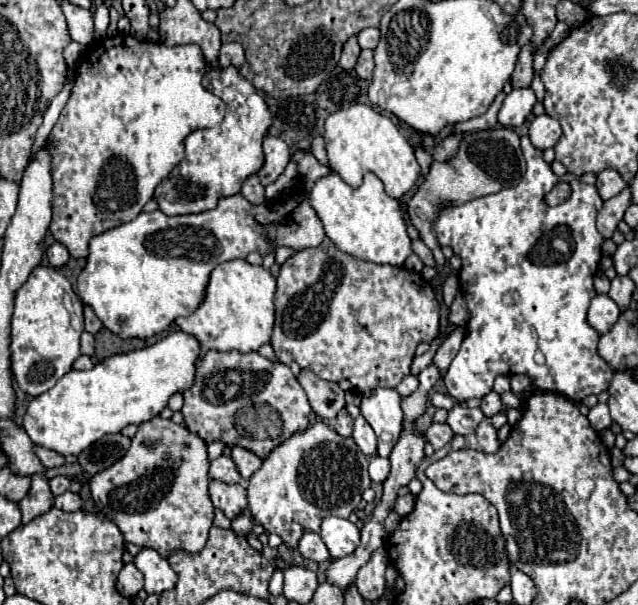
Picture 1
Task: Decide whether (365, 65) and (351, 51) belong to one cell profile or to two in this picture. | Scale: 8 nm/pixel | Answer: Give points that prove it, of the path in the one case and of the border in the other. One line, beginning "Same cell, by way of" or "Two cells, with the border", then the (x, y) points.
Two cells, with the border (353, 71), (356, 67), (359, 55), (361, 54), (362, 50)

